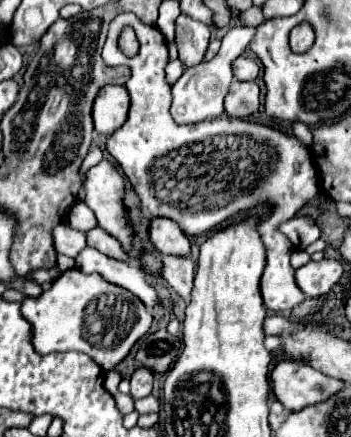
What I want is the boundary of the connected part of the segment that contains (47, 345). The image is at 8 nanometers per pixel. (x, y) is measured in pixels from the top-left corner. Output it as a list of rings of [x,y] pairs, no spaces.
[[[78,269],[60,273],[48,291],[40,297],[22,299],[22,317],[30,323],[32,345],[40,355],[52,351],[82,351],[90,355],[104,371],[116,369],[130,353],[134,343],[148,333],[152,315],[148,309],[120,285],[108,283],[98,273],[86,275]]]

